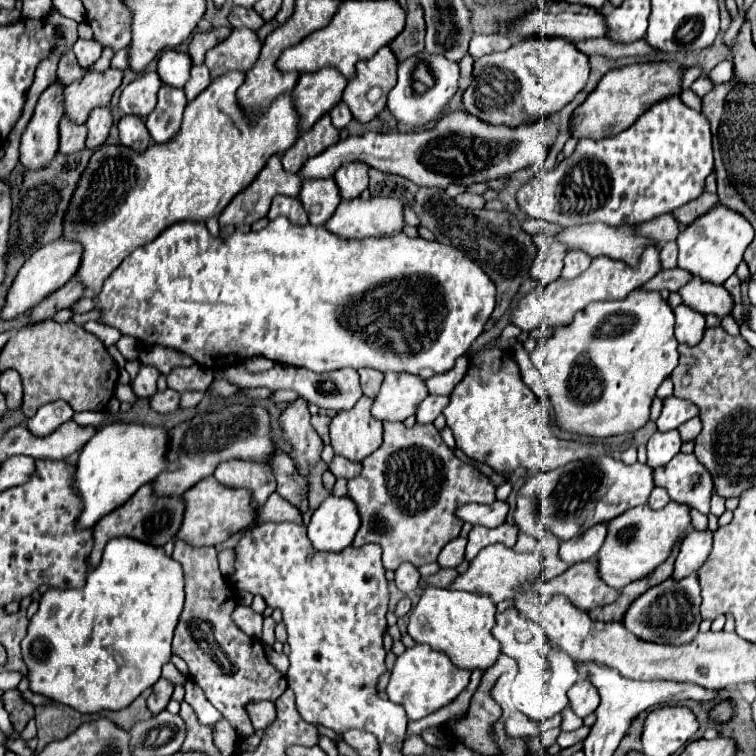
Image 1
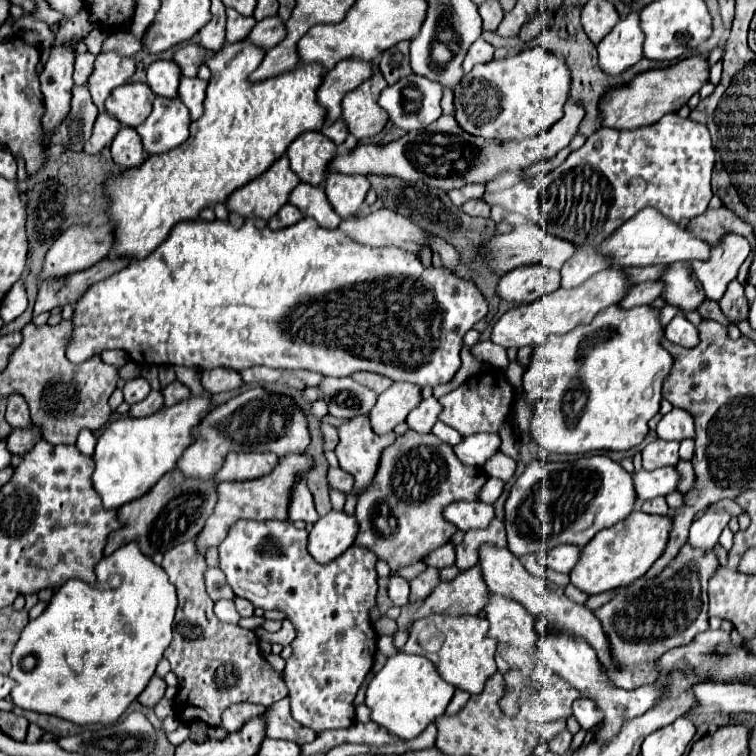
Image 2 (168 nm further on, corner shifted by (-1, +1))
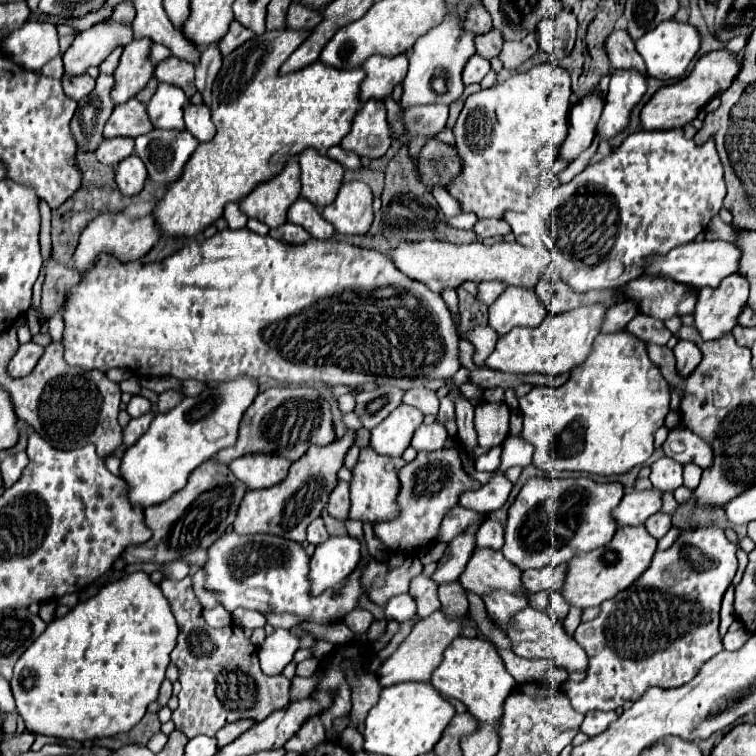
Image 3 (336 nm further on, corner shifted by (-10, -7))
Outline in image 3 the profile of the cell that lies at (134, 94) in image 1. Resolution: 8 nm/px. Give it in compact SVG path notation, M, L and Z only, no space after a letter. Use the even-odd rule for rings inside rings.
M132 97L126 103L114 107L104 127L104 139L138 137L148 131L152 131L152 123L146 115L146 105L142 105L136 97Z

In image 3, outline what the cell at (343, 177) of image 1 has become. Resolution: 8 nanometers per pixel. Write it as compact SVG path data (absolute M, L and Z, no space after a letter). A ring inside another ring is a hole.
M362 181L342 183L334 203L320 209L322 219L334 225L336 233L364 235L372 225L372 191Z

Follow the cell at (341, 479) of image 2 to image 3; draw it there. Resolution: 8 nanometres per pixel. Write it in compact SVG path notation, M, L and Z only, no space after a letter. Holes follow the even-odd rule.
M338 481L336 489L330 495L328 501L328 515L332 515L338 521L344 521L348 517L348 509L350 509L350 495L348 495L348 483L346 481Z

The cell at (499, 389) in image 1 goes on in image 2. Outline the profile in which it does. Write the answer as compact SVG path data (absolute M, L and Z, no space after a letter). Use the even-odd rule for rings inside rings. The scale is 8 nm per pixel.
M489 369L479 371L471 377L471 383L463 383L455 391L439 397L439 403L443 405L443 411L439 419L447 425L451 425L461 435L475 435L475 433L495 433L499 435L509 415L511 408L515 409L515 391L511 383L507 381L505 373L501 369Z

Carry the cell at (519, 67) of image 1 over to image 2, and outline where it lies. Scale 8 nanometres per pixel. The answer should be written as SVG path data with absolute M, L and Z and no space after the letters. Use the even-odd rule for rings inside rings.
M533 47L517 55L479 63L463 75L455 87L455 119L471 135L485 139L525 139L549 129L563 117L563 105L571 87L569 65L555 53Z

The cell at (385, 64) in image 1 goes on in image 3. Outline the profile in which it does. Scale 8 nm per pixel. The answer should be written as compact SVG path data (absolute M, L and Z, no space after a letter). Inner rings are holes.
M370 99L358 111L352 123L352 131L344 137L342 147L346 151L354 151L360 157L378 159L382 157L392 143L390 127L386 121L384 101Z

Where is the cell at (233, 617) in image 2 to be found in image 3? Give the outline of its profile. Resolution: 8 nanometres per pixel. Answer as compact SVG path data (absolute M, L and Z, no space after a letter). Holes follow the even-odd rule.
M216 605L214 609L204 609L202 617L210 627L224 627L230 623L230 613L220 605Z

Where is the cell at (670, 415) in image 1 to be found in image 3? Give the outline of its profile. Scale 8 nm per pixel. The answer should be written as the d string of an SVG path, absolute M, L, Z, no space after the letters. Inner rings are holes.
M688 429L680 431L670 431L668 439L664 441L664 453L666 457L686 465L686 463L696 463L702 469L708 469L712 463L712 447L710 443L704 443L702 437L694 435Z

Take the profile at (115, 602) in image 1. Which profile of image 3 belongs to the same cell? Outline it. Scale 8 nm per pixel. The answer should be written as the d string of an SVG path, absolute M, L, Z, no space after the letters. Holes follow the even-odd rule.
M136 571L102 587L98 595L78 603L68 615L48 623L36 643L30 645L16 661L14 677L10 681L16 711L24 719L26 731L74 741L104 739L130 731L144 717L146 707L158 697L164 671L170 663L170 653L176 645L176 619L174 615L160 617L162 607L168 609L170 605L158 585L154 585L146 573ZM28 675L32 677L32 683L22 683Z

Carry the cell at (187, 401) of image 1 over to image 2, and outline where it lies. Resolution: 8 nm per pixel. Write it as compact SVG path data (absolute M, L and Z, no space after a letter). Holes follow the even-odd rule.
M173 381L169 387L165 387L163 391L163 397L165 397L165 407L171 407L173 403L181 403L181 399L189 399L191 391L187 385L179 383L179 381Z

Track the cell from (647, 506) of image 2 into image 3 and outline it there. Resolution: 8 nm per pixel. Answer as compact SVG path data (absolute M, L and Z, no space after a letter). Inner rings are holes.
M658 511L658 513L654 513L654 515L644 523L644 527L646 527L646 531L648 531L654 539L662 539L662 537L670 531L670 527L672 527L670 515Z

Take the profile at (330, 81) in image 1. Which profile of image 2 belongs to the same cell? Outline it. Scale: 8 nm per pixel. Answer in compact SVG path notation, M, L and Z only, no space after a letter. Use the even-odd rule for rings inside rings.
M357 59L339 61L331 71L323 75L323 83L317 91L317 103L327 111L325 125L337 121L341 117L341 101L347 91L359 87L365 79L371 77L369 63Z

